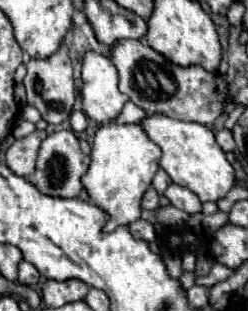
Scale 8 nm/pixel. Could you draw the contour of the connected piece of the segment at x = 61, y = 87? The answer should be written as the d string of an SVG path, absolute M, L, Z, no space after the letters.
M61 45L61 49L47 59L31 59L27 63L27 75L23 79L23 85L27 91L27 103L39 109L43 121L47 121L49 125L57 125L69 119L75 101L75 85L73 85L73 67L67 55L67 45Z

